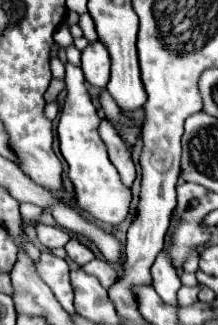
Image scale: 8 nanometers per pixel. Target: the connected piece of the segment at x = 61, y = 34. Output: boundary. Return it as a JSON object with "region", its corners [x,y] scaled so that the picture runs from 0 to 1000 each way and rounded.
{"region":[[[289,62],[289,68],[261,80],[261,92],[252,92],[243,117],[252,117],[252,129],[261,129],[280,148],[298,148],[298,142],[335,135],[335,111],[326,111],[317,80],[307,80],[307,68],[298,68],[298,62]]]}

